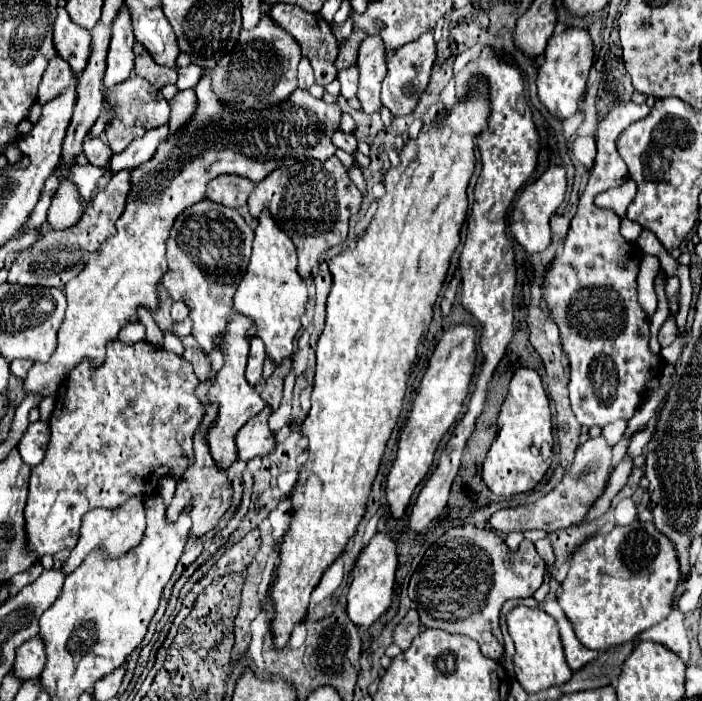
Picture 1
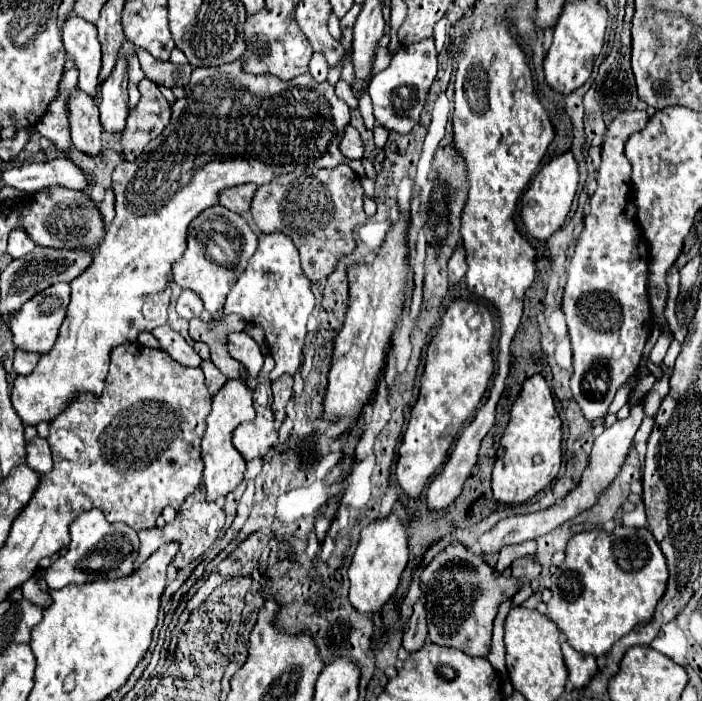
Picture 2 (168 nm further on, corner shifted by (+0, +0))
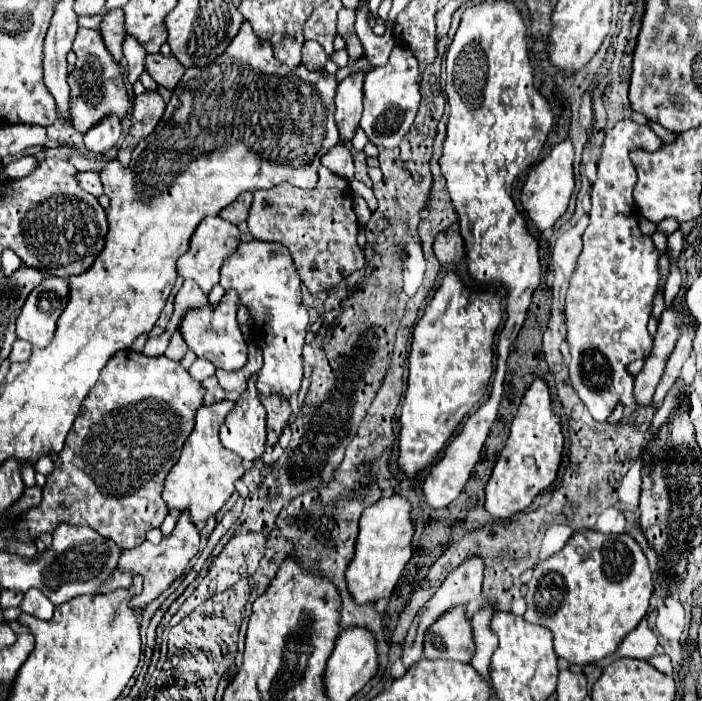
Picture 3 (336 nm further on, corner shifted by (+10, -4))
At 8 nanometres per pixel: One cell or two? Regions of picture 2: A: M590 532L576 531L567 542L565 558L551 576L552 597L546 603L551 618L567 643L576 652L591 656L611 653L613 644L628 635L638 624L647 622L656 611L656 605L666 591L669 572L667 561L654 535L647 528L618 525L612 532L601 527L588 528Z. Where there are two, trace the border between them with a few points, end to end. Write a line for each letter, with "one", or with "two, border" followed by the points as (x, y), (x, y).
A: one

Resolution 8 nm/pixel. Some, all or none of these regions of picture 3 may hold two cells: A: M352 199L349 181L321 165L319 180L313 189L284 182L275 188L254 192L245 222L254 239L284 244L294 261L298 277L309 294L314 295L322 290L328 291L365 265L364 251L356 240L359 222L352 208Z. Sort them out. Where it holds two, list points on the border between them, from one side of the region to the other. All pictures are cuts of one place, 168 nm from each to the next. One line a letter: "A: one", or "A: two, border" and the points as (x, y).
A: one

